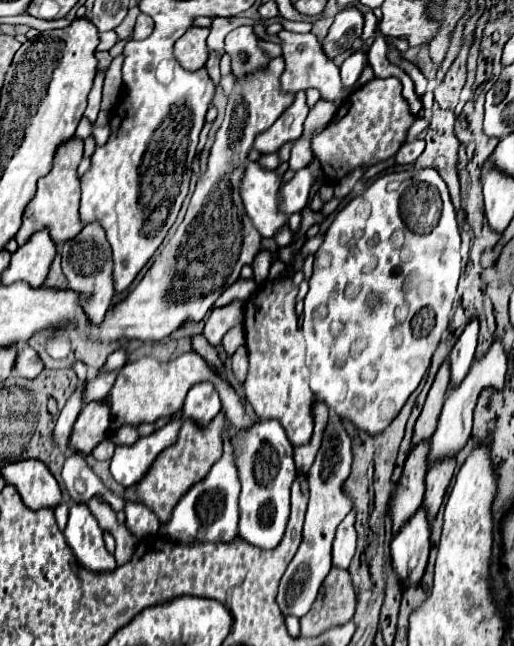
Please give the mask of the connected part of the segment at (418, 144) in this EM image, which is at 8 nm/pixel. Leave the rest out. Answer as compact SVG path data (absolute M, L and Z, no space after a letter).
M414 138L414 140L406 140L400 150L396 152L396 162L398 164L412 164L424 150L424 140Z

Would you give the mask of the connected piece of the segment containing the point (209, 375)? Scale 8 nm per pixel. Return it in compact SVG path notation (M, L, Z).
M190 350L182 356L178 356L176 360L168 360L166 364L156 360L156 358L140 358L136 362L126 364L120 372L118 378L108 394L110 404L112 404L112 422L110 422L110 432L118 430L122 424L134 424L138 426L140 422L154 422L156 418L162 416L170 416L174 412L178 412L184 404L184 396L188 394L188 390L196 384L196 382L204 382L204 380L212 380L220 400L222 400L222 408L228 416L228 420L232 422L234 430L246 428L252 424L252 418L246 414L236 390L232 388L232 384L218 372L214 370L196 350Z

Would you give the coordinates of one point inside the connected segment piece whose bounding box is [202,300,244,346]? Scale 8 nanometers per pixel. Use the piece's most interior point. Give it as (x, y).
(221, 319)

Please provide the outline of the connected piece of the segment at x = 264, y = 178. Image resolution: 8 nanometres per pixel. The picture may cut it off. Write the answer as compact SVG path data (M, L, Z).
M248 162L240 180L240 198L244 202L246 214L254 228L266 238L272 238L276 230L288 220L276 208L276 192L280 184L282 180L274 170L264 170L256 162Z

